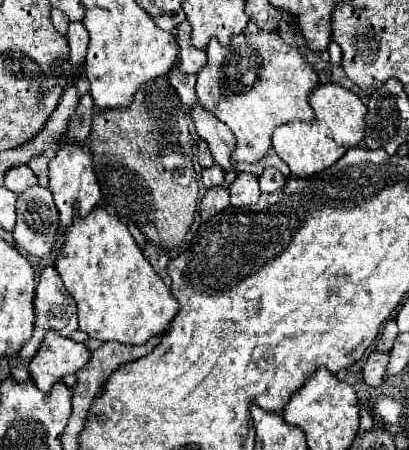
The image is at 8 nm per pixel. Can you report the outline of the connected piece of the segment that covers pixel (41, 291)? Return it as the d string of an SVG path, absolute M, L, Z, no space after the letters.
M48 266L42 270L40 274L40 282L36 286L36 298L34 298L34 308L36 308L36 326L34 326L34 336L32 340L28 340L24 344L24 348L20 350L20 364L28 366L34 358L34 354L38 352L38 346L42 344L44 336L48 330L58 332L60 336L72 336L74 330L78 330L78 314L76 314L76 302L74 298L68 294L68 290L64 290L64 284L60 282L60 276L56 272L54 266Z

